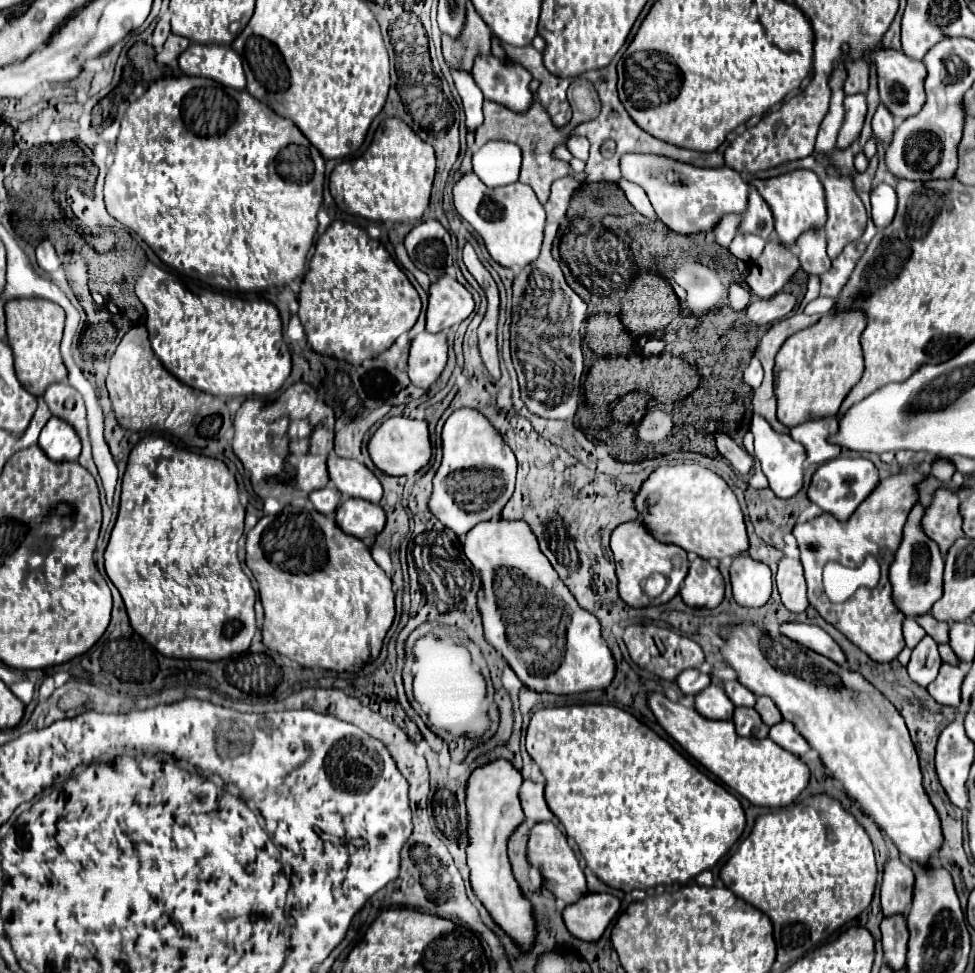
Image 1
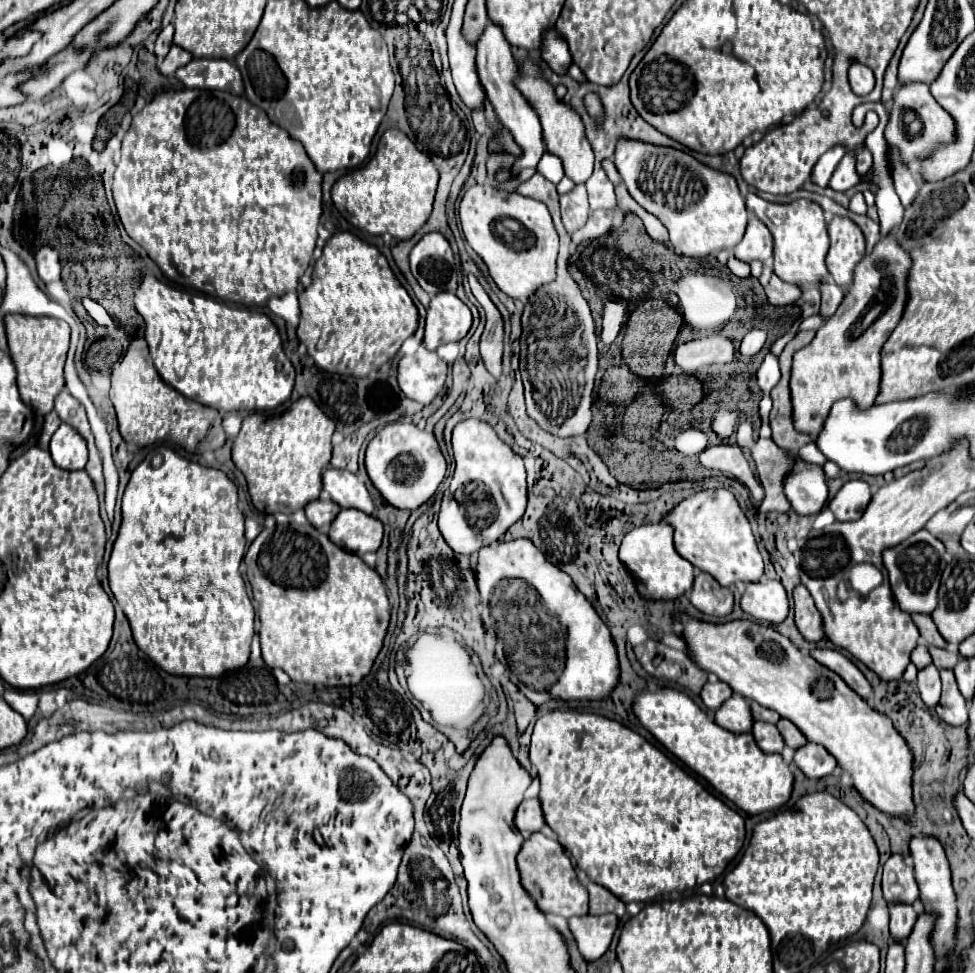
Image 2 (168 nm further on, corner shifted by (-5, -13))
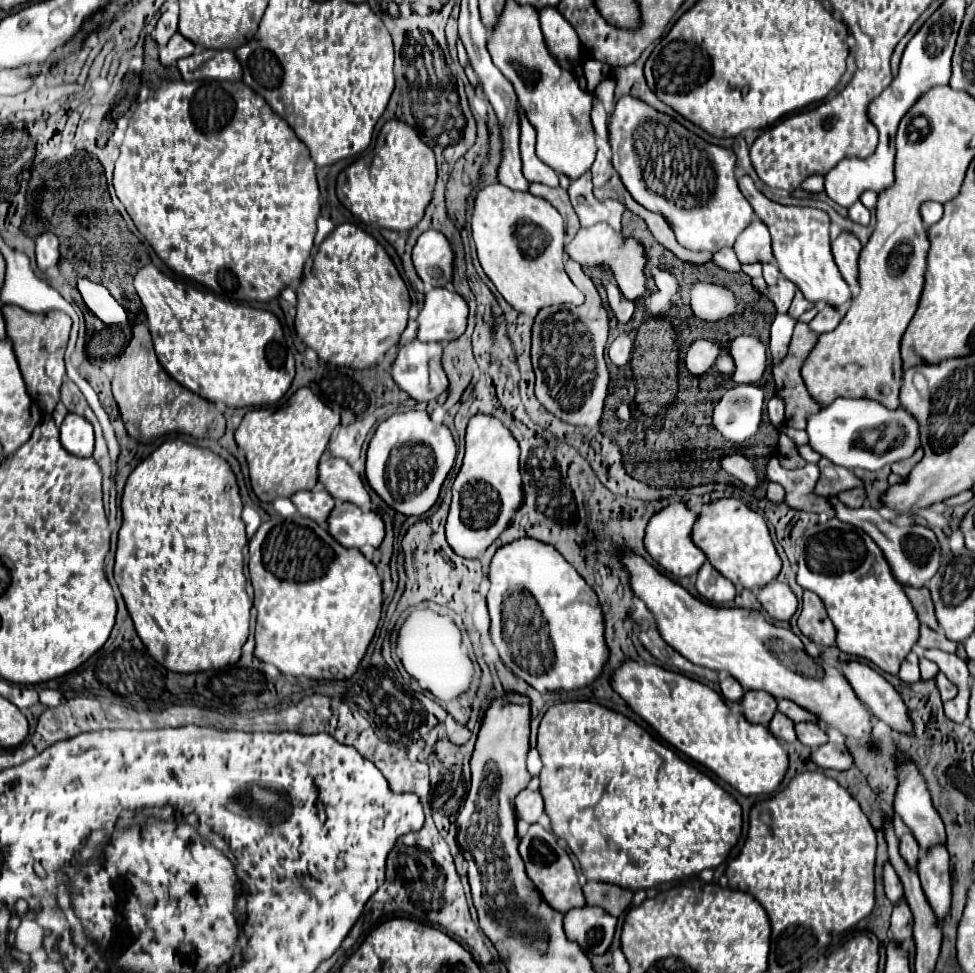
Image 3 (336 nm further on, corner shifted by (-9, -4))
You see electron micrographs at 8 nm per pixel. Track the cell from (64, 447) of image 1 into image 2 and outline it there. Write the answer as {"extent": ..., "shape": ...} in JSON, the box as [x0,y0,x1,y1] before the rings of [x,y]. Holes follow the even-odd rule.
{"extent":[51,424,87,470],"shape":[[[61,424],[51,438],[51,456],[63,470],[83,470],[87,464],[87,444],[79,432],[69,426]]]}

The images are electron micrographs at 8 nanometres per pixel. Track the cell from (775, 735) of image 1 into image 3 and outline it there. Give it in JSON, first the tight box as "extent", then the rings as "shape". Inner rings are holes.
{"extent":[811,743,853,771],"shape":[[[825,743],[821,747],[817,747],[813,753],[811,753],[811,761],[821,767],[821,769],[837,769],[837,771],[845,771],[851,767],[853,763],[853,757],[847,749],[845,743]]]}

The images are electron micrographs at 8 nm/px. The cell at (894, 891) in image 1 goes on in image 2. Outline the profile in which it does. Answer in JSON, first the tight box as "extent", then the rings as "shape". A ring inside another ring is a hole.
{"extent":[883,854,919,904],"shape":[[[893,854],[883,868],[883,894],[887,902],[915,904],[919,888],[913,876],[913,866],[905,864],[901,854]]]}

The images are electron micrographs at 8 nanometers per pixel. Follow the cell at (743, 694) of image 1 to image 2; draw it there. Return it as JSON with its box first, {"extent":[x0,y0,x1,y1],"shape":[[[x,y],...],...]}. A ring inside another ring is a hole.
{"extent":[751,702,781,724],"shape":[[[751,702],[751,710],[755,710],[755,720],[763,720],[763,722],[771,722],[771,724],[777,724],[781,720],[781,716],[775,710],[763,708],[757,702]]]}

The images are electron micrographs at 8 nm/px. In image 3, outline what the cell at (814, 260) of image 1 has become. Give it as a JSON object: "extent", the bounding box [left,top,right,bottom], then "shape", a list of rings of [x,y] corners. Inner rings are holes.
{"extent":[809,303,841,335],"shape":[[[823,303],[817,309],[819,309],[819,313],[809,321],[809,329],[819,335],[833,331],[837,327],[837,323],[841,321],[841,309],[831,309],[829,305],[823,305]]]}

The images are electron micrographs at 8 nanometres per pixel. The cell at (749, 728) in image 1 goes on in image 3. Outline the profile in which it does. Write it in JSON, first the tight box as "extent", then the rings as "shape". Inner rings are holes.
{"extent":[769,713,795,743],"shape":[[[775,713],[775,717],[771,719],[769,723],[769,731],[777,737],[777,739],[783,739],[785,743],[791,743],[795,741],[795,729],[793,729],[793,721],[789,717],[785,717],[783,713]]]}

